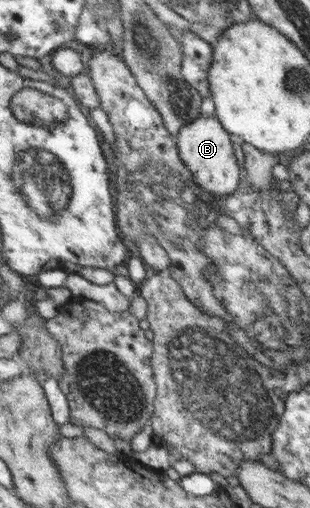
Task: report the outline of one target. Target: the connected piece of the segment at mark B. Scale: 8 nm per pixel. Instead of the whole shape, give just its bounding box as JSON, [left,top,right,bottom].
[177,114,244,195]

